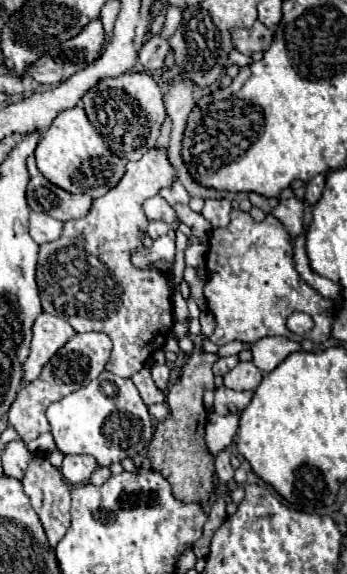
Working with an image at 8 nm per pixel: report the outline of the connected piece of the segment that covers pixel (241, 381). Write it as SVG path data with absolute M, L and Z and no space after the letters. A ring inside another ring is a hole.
M238 363L232 371L224 375L224 387L234 391L254 391L262 381L262 371L256 369L252 363Z

